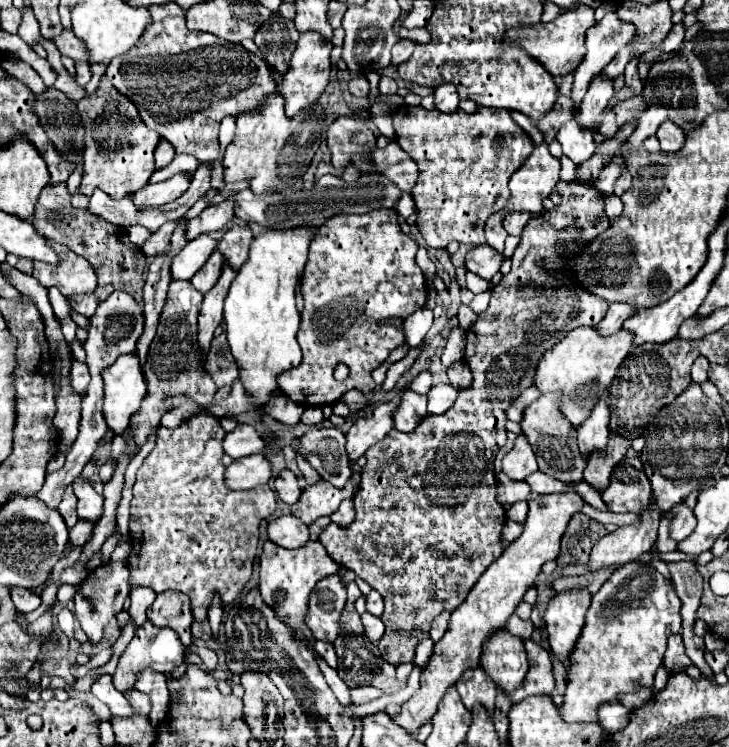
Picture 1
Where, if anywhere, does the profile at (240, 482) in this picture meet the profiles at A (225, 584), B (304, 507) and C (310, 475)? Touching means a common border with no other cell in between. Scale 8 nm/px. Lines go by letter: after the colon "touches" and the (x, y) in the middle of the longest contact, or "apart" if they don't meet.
A: touches (239, 490)
B: apart
C: apart

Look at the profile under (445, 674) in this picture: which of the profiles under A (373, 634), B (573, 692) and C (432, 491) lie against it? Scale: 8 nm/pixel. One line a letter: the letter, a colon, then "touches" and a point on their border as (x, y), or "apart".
A: apart
B: apart
C: touches (476, 580)

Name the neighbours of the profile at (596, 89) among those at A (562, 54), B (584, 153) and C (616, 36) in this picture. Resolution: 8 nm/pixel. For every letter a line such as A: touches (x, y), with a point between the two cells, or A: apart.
A: apart
B: touches (579, 127)
C: touches (587, 89)

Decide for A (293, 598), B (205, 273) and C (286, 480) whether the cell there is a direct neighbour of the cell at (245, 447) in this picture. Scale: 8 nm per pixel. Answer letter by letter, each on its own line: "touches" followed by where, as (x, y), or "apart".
A: apart
B: apart
C: apart

